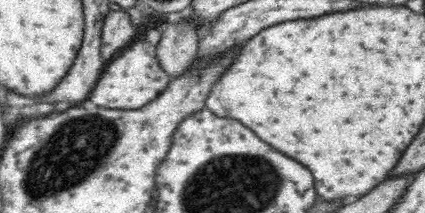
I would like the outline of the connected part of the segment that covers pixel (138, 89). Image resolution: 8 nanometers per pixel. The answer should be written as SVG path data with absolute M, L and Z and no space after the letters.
M138 40L118 53L106 71L102 73L100 81L90 93L90 101L102 109L136 110L156 99L172 78L162 70L157 56L152 57L144 49L144 41Z

